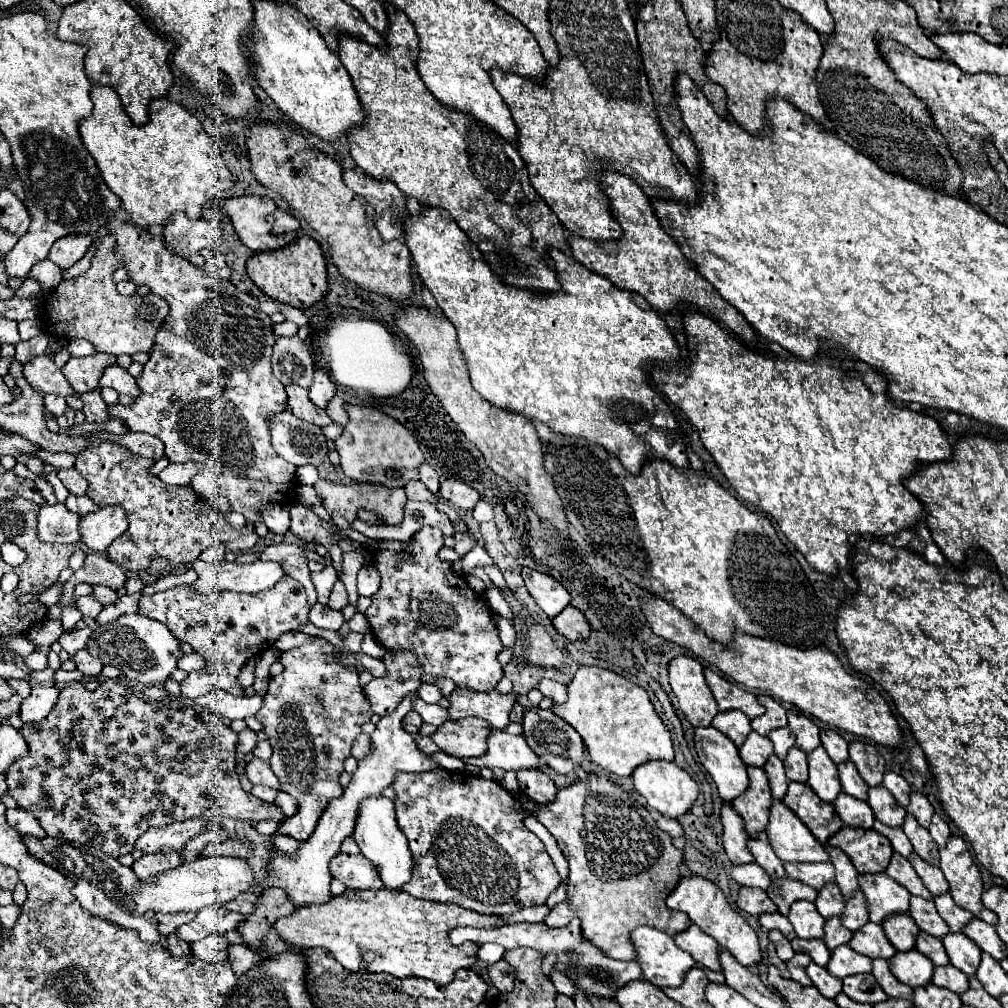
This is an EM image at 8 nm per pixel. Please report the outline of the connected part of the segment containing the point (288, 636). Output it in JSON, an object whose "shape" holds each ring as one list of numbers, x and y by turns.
{"shape":[[286,632,284,636,280,636,280,640,274,644,274,648,284,652,284,650,290,650,294,646,300,646,308,638,312,638,312,636,306,636,306,634,300,634,300,632]]}

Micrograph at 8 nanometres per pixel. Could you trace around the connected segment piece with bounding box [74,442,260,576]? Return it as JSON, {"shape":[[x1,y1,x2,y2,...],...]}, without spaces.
{"shape":[[92,442,84,452,80,452,80,456,76,456,74,468,90,484,86,496,98,506,120,506,128,516,128,530,106,548,106,556,112,562,138,574,148,572,152,566,150,556,158,554,170,562,170,568,162,570,158,576,170,576,172,570,186,562,192,566,200,552,210,546,222,544,230,552,252,550,256,546,260,538,254,530,234,530,226,522,226,514,218,512,208,500,202,500,192,486,172,488,148,472,152,466,154,460,134,456,112,442]]}

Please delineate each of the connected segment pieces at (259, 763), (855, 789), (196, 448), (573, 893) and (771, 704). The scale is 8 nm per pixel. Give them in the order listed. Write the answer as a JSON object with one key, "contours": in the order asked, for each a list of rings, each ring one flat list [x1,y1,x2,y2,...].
{"contours":[[[254,758,246,766,246,776,252,784,262,784,262,786,270,786,274,790,280,790,280,782,278,782,276,774,270,770,270,764,260,758]],[[846,760,842,764,838,764,838,774,840,774,840,784,842,784,842,790,854,798,860,798,860,800,866,800,868,796,868,786,864,784,864,780,860,778,856,766]],[[112,216,110,224,108,224,112,236,116,236,118,240,118,254,122,256,124,264,126,264,126,270,130,270,130,278,134,284,146,284,150,286,150,290,158,296,162,296,168,306,170,306,170,312,164,320,164,324,160,326,158,334,156,334,156,340,154,340,154,346,150,350,150,360,144,364,144,372,140,378,136,378,140,390,142,390,142,396,136,398,134,406,110,406,110,416,112,418,120,418,126,422,126,426,130,428,130,432,146,432,146,434,152,434,156,438,160,438,166,446,166,456,170,458,170,462,200,462,208,468,208,476,216,482,216,490,220,496,226,496,232,504,232,510,234,512,240,512,244,514,248,520,256,522,260,520,260,514,258,514,258,508,260,504,268,504,268,502,284,502,284,504,290,504,297,498,296,492,294,492,294,476,296,476,296,466,294,464,288,464,284,458,280,458,270,440,268,440,268,424,266,424,266,416,270,416,272,412,276,410,284,410,286,408,286,392,284,392,284,384,274,378,272,374,272,366,270,366,270,360,272,360,272,346,276,342,276,336,274,336,274,330,272,330,272,320,268,314,264,314,260,310,260,304,254,296,246,294,246,292,240,292,232,282,228,280,220,280,216,276,210,276,210,274,204,274,202,268,196,268,192,266,188,260,176,256,174,252,168,252,168,248,164,246,164,240,160,236,152,236,148,230,140,230,132,224,126,224,126,222,120,222]],[[588,774,584,780,578,780,566,788,558,788,556,800,548,806,536,806,534,816,556,838,570,866,566,900,556,904,546,916,544,922,548,926,562,928,572,918,580,918,584,938,614,960,636,960,630,934,638,926,652,926,666,932,668,936,676,936,690,926,690,920,684,912,676,912,666,906,668,894,682,878,680,866,684,864,684,852,672,844,670,834,656,826,656,820,646,806,634,802,628,792,624,792,604,774]],[[760,694,760,696,758,696,758,702,766,708,766,712,764,712,760,718,754,718,754,720,750,722,752,728,754,728,758,734,766,736,770,730,786,726,786,710,784,710,784,706,782,706,778,700,774,700,772,696]]]}

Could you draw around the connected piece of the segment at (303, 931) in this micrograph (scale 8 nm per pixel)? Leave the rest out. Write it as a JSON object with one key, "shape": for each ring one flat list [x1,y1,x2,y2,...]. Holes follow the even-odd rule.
{"shape":[[382,888,382,890,346,890,342,896,334,896,330,902,326,902,326,904,312,904,312,906,304,906,304,908,296,908,290,916,286,916,286,918,280,918,280,920,276,920,276,924,274,924,274,928,278,930,278,934,282,936,282,940,286,940,286,942,290,942,290,944,294,944,294,946,300,946,300,948,316,948,316,946,324,946,324,948,328,948,330,952,332,952,332,956,344,966,344,968,350,968,352,972,354,970,364,970,364,968,368,968,368,972,388,972,388,974,392,974,392,976,396,976,396,978,408,978,408,976,420,976,420,978,428,978,428,980,432,980,432,982,436,982,436,984,448,984,452,978,454,978,454,972,456,970,460,970,460,968,472,968,476,962,478,962,478,956,476,956,476,952,478,952,478,944,462,944,462,946,454,946,452,942,450,942,450,938,448,938,448,932,450,930,454,930,454,928,458,928,458,926,476,926,476,928,498,928,498,926,502,926,504,922,498,918,498,916,486,916,486,914,478,914,478,912,474,912,474,910,466,910,466,908,462,908,462,906,458,906,458,904,442,904,442,902,428,902,428,900,418,900,418,898,412,898,412,896,408,896,406,892,400,892,400,890,388,890,388,888],[364,952,374,952,376,954,376,958,374,958,374,962,362,962,362,954]]}

